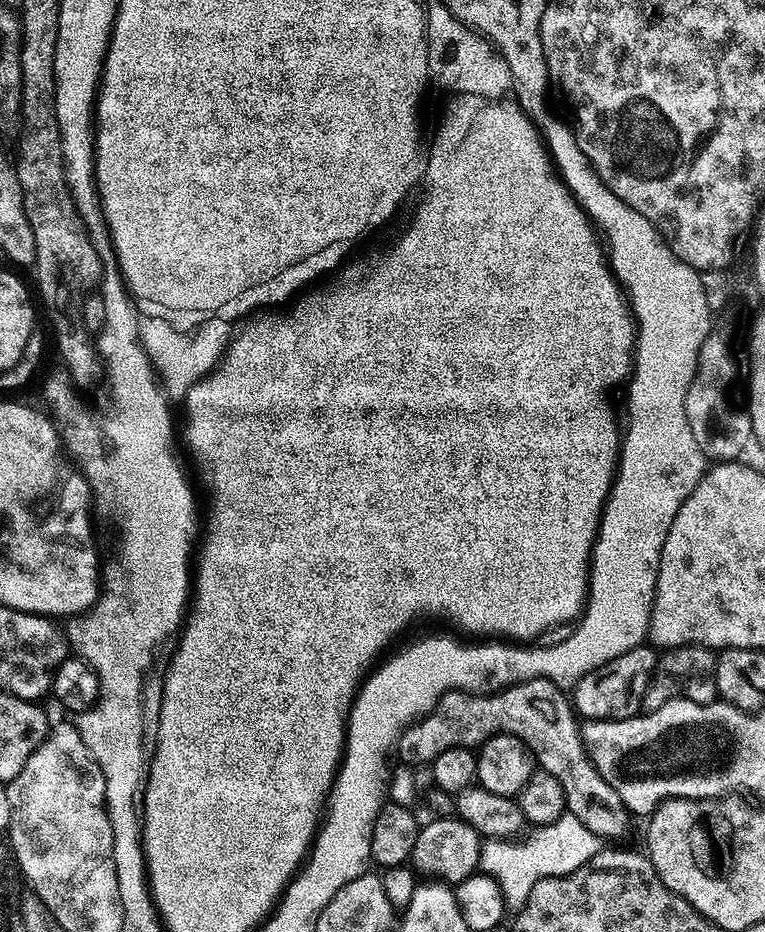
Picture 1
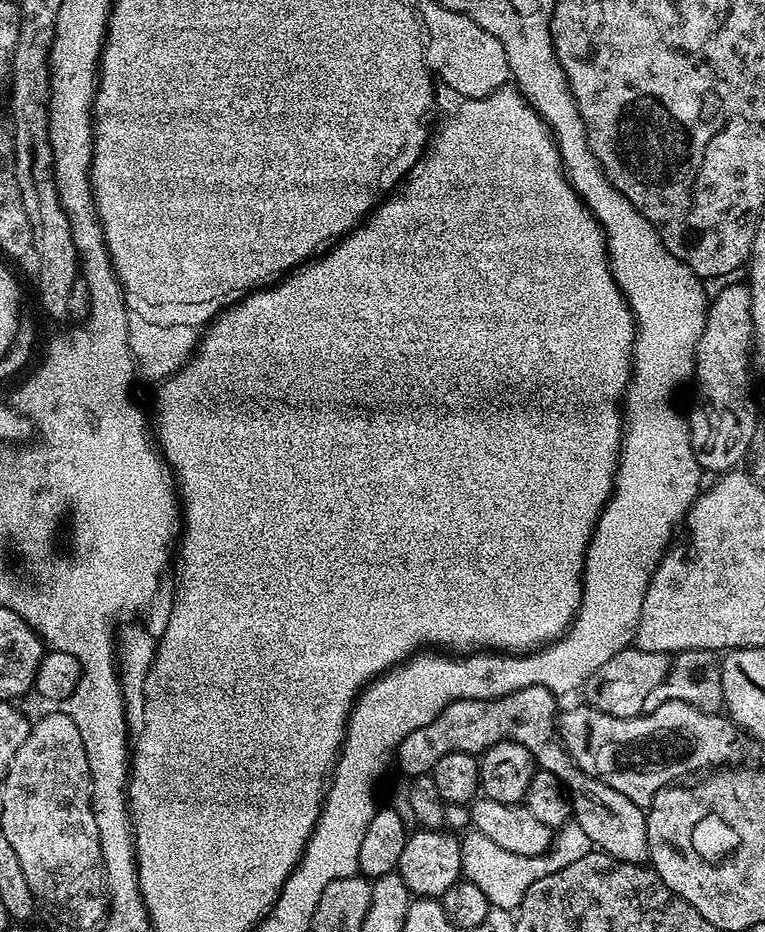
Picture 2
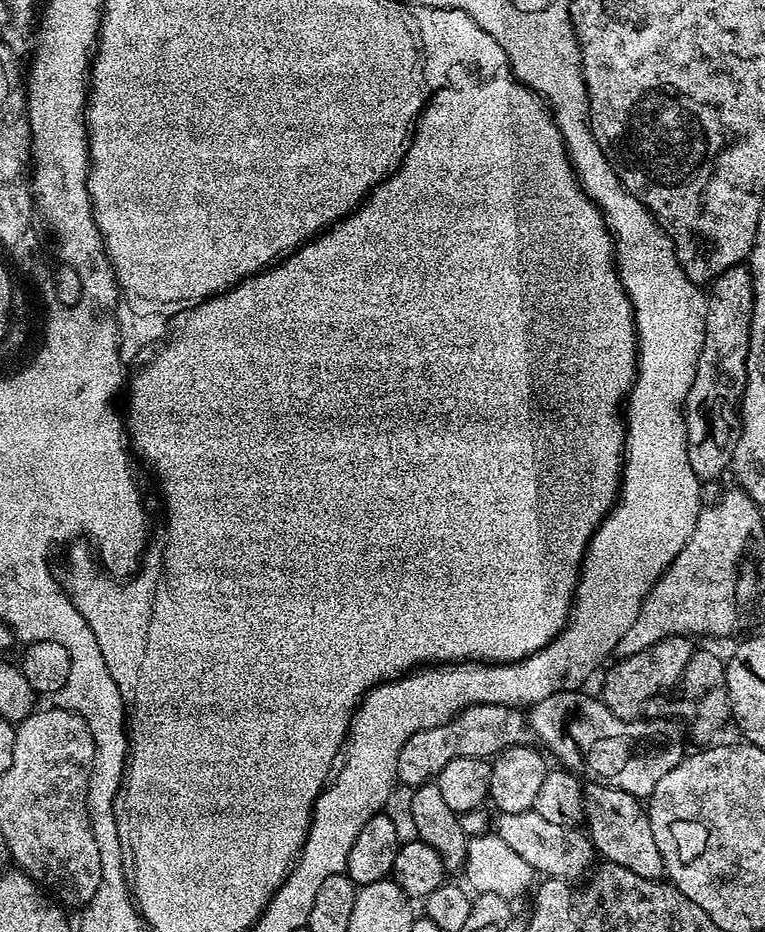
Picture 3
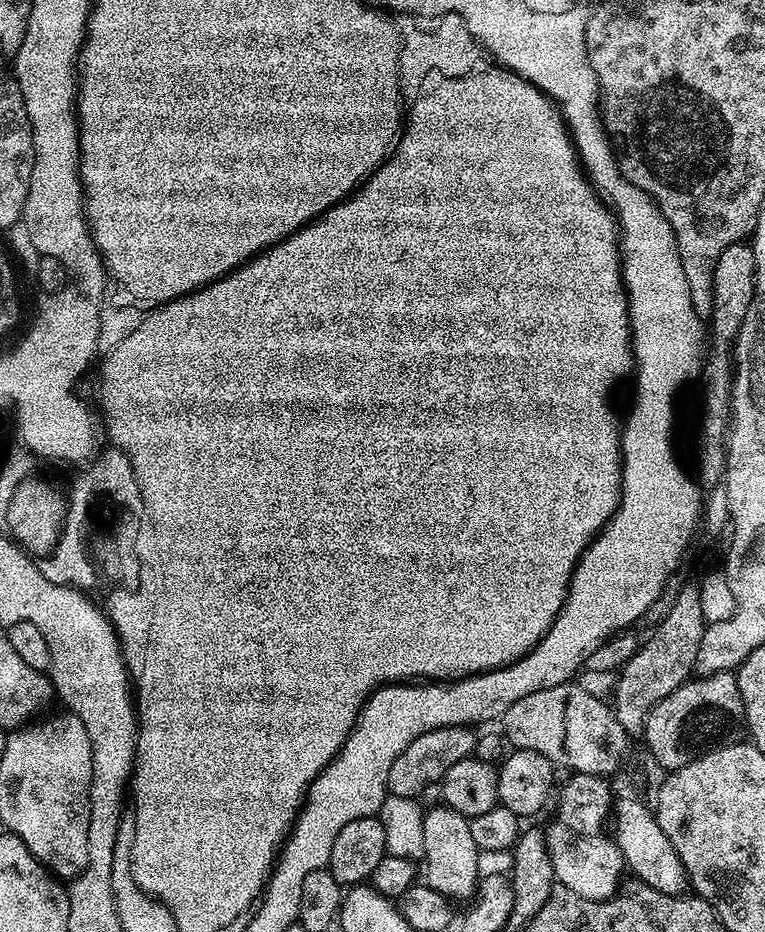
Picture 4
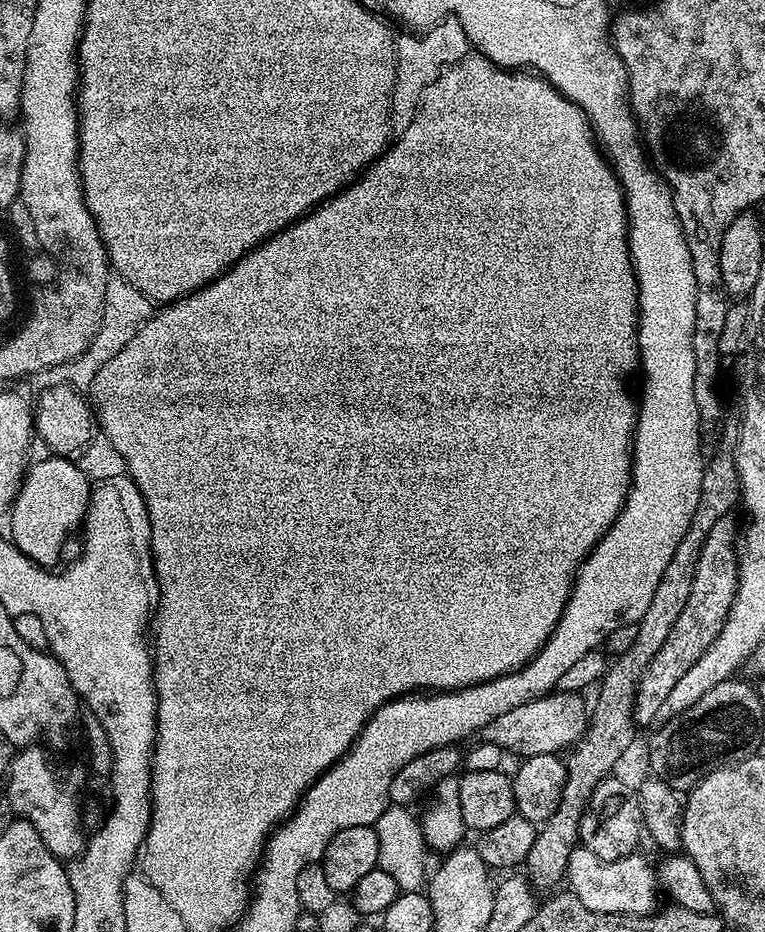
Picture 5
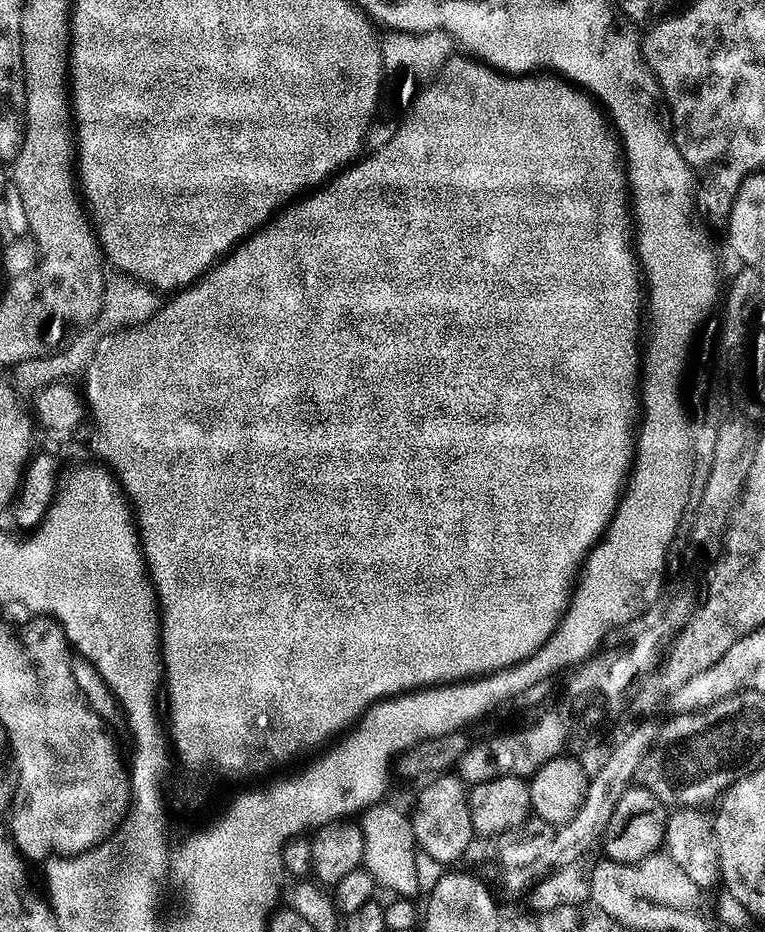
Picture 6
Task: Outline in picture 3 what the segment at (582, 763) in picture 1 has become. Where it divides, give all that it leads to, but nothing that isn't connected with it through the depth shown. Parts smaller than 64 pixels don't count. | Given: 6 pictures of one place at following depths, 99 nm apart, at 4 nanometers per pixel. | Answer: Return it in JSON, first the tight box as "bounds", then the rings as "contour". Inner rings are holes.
{"bounds":[396,704,665,880],"contour":[[[475,704],[463,708],[442,726],[422,730],[409,738],[398,754],[396,779],[401,785],[415,789],[429,783],[440,773],[442,766],[454,758],[491,758],[503,748],[511,748],[514,744],[531,745],[533,740],[532,730],[521,709],[501,704]],[[605,784],[583,785],[584,820],[586,835],[592,841],[597,853],[604,855],[609,864],[626,866],[626,870],[634,870],[634,874],[642,874],[647,880],[659,880],[665,875],[662,854],[658,850],[658,842],[654,842],[654,830],[650,830],[650,818],[645,805],[639,799],[626,794],[617,788]]]}

